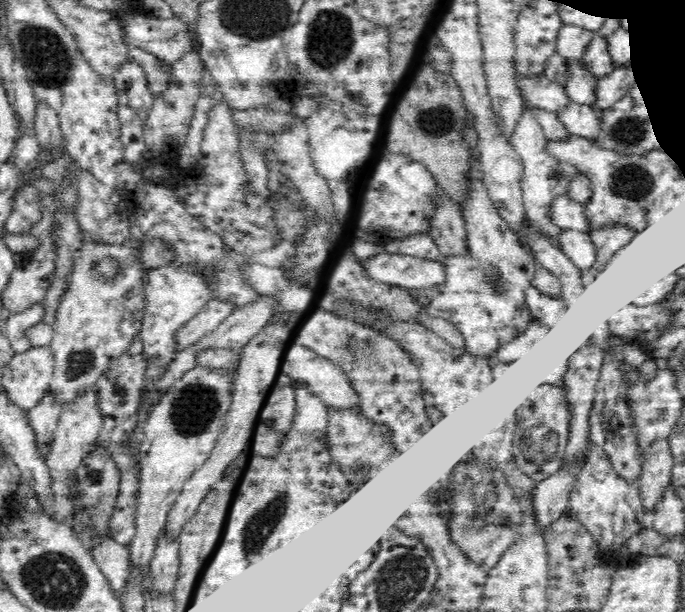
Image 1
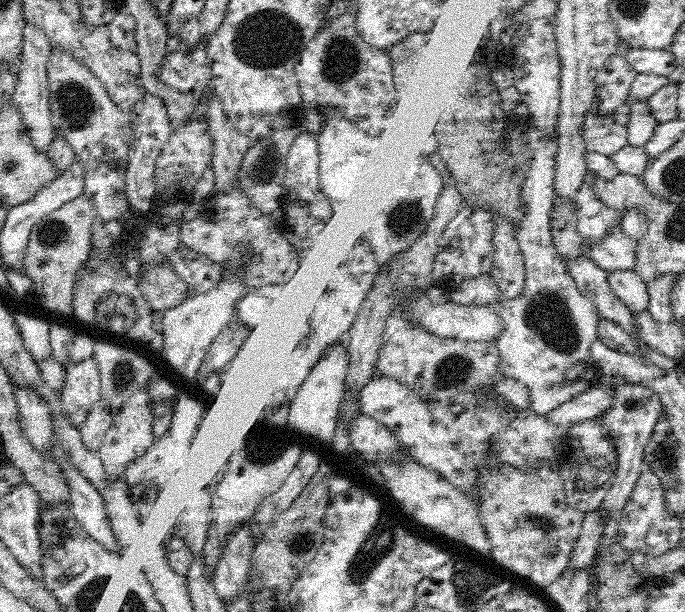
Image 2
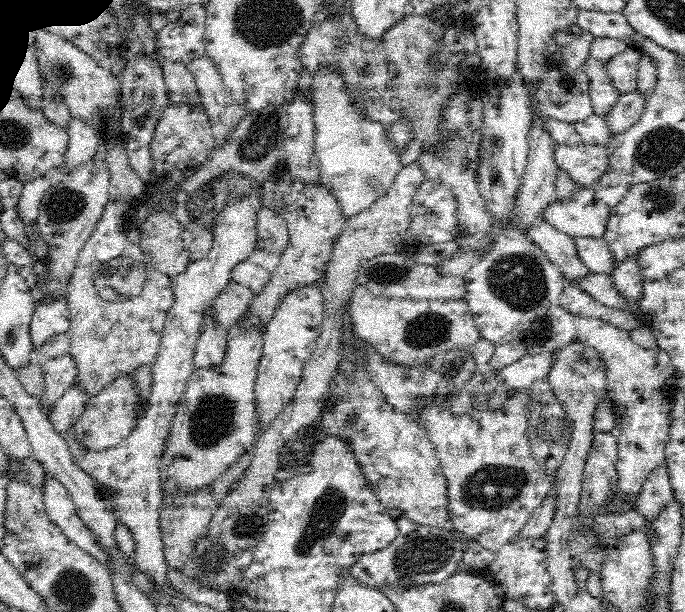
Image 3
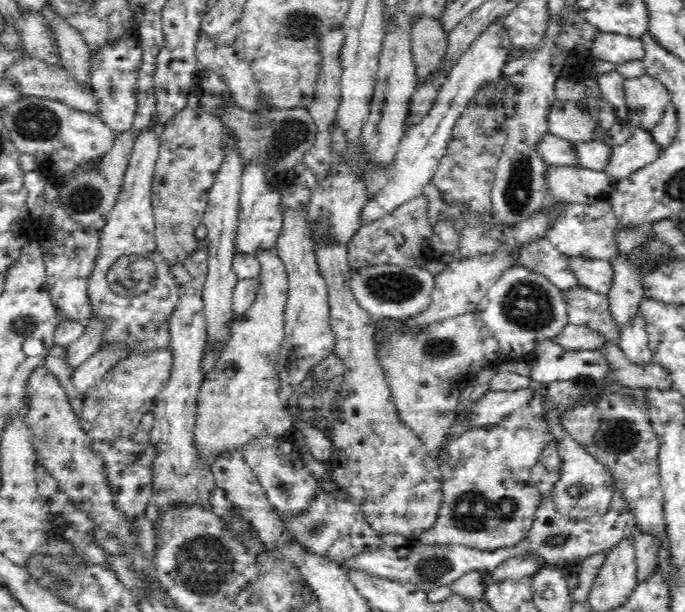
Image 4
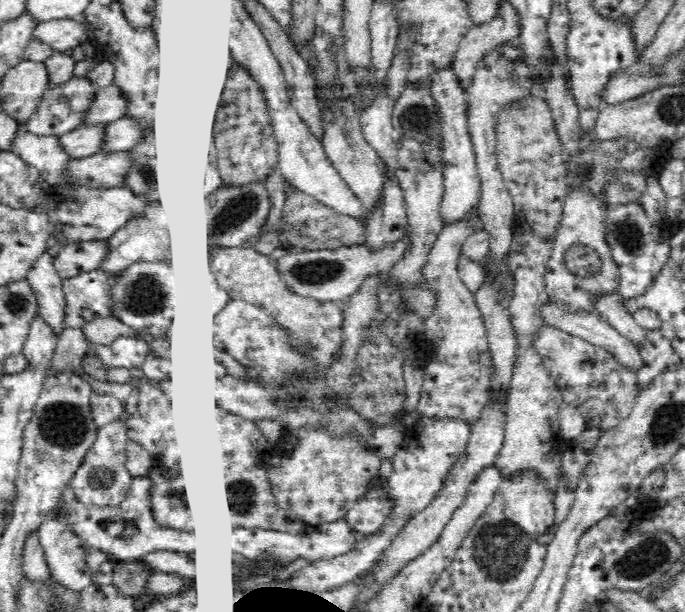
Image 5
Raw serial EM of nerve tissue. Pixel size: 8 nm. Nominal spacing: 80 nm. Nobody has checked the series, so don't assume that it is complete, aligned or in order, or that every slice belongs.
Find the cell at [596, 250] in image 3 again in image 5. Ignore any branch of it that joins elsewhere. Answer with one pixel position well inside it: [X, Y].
[73, 259]

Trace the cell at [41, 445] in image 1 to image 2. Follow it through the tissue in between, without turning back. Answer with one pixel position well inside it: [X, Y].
[99, 423]

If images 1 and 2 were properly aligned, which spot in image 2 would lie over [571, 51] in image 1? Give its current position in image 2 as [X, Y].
[644, 99]

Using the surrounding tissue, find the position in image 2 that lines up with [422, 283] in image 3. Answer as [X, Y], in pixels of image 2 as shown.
[450, 322]

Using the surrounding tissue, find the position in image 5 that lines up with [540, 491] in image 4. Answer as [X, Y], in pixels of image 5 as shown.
[137, 477]

